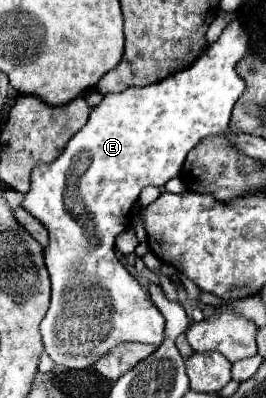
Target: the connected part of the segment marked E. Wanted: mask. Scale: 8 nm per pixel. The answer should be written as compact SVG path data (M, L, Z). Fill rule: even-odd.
M234 19L192 67L146 87L128 87L122 93L106 93L104 99L92 107L88 123L68 141L60 157L52 163L38 163L32 169L30 191L22 199L22 207L48 231L44 263L52 281L52 299L48 313L40 323L40 333L44 351L56 365L66 369L90 369L104 353L110 353L110 349L120 343L160 345L164 341L165 319L140 283L116 259L114 239L128 229L130 207L146 185L164 187L166 181L180 173L190 149L204 137L228 129L230 111L246 87L234 71L234 65L246 51L248 35L240 21Z

